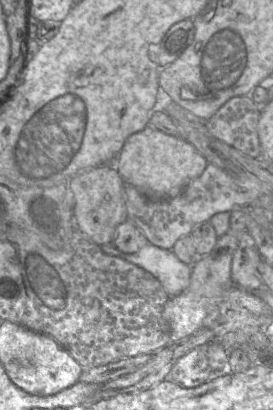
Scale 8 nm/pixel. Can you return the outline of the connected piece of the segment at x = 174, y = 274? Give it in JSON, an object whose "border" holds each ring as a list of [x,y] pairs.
{"border":[[[113,243],[100,247],[105,254],[121,258],[151,273],[170,297],[181,294],[190,284],[190,265],[181,262],[171,250],[147,244],[139,251],[127,254],[118,250]]]}

